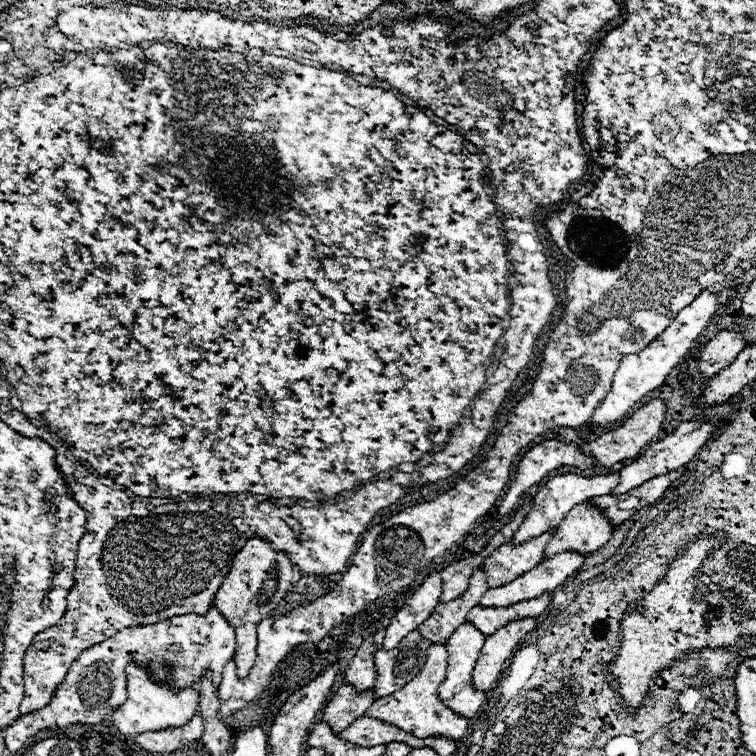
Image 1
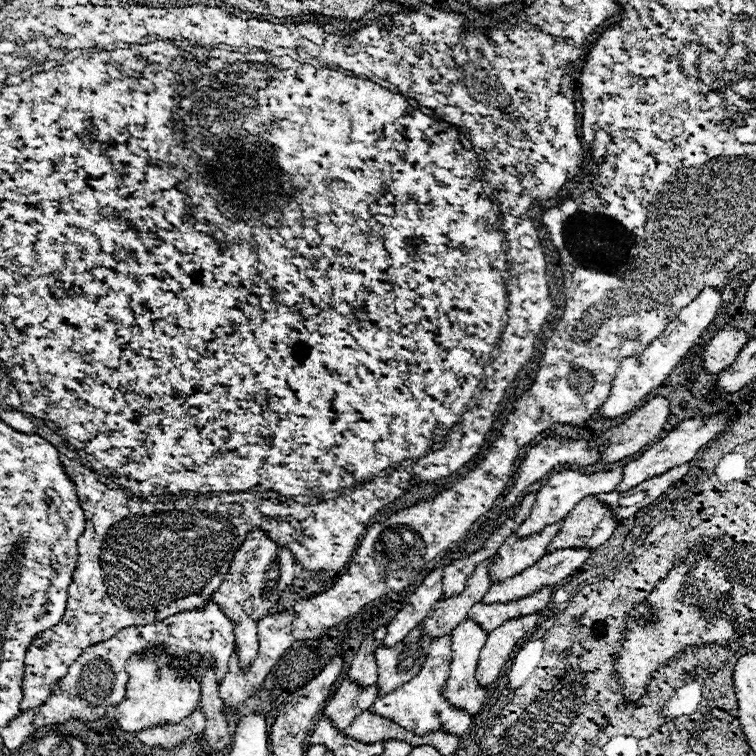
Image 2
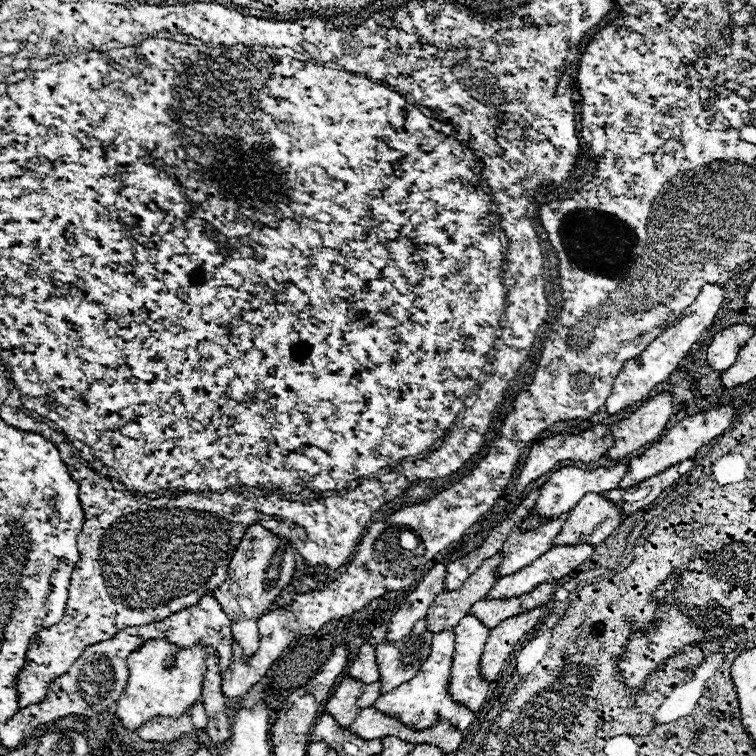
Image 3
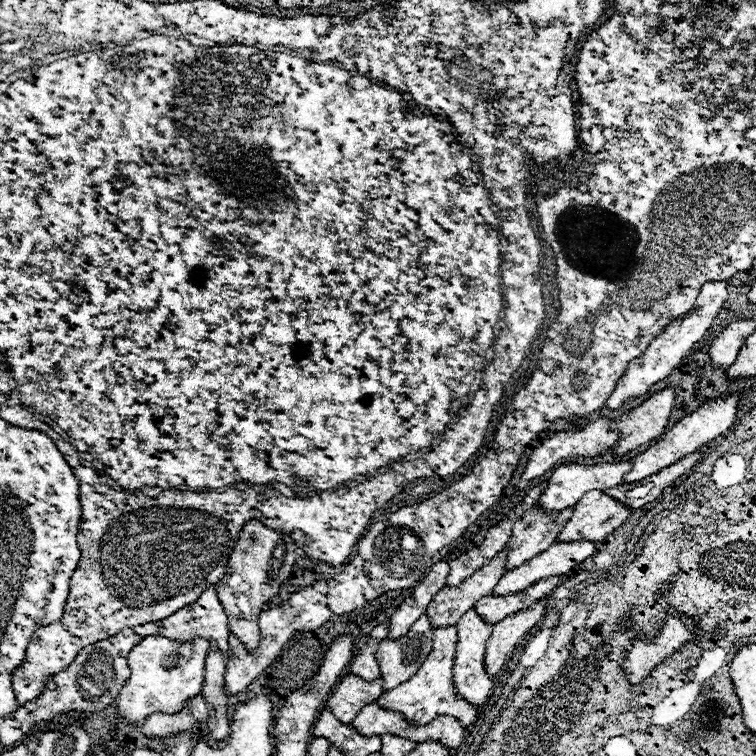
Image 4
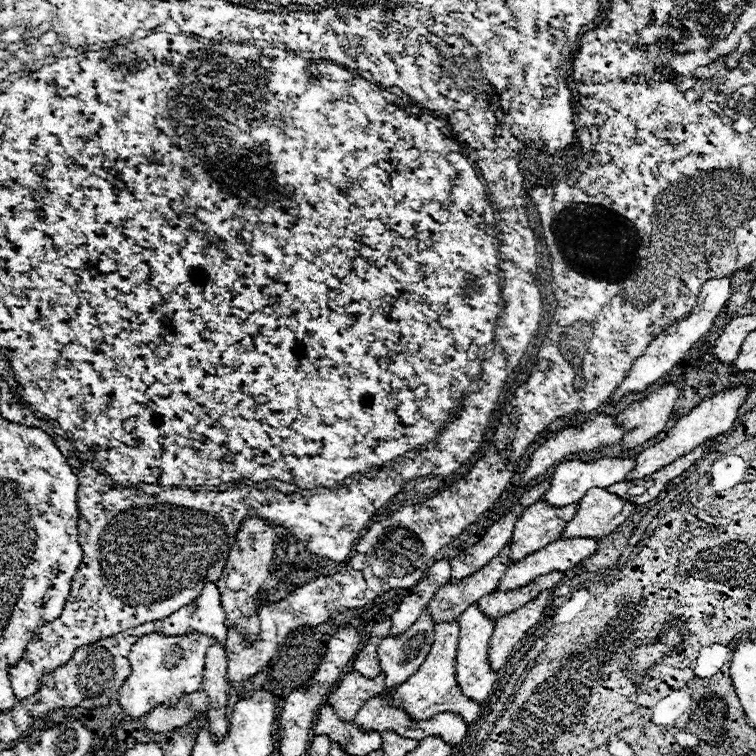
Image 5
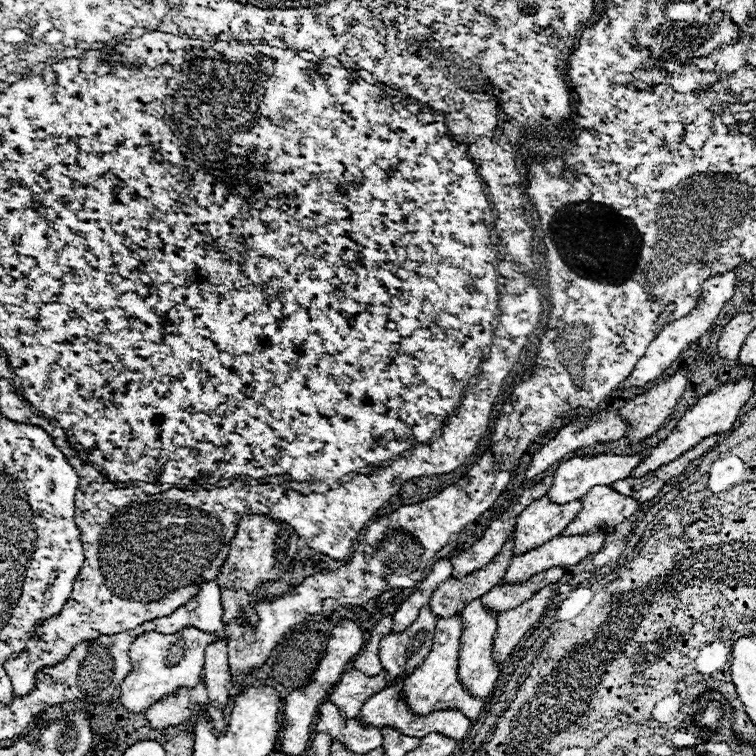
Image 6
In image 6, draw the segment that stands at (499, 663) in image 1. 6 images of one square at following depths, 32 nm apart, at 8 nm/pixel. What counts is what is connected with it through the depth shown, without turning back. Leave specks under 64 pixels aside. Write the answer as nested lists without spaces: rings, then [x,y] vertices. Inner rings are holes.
[[[550,584],[550,588],[540,588],[530,600],[498,616],[498,632],[494,636],[494,658],[496,660],[500,662],[506,660],[510,652],[526,636],[526,632],[540,620],[542,612],[546,610],[550,602],[552,592],[554,592],[554,584]]]

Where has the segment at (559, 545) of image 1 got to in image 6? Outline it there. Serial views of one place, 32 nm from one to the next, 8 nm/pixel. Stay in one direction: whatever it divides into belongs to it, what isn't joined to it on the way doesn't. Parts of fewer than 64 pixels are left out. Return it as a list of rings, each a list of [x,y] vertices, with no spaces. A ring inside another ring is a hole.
[[[612,486],[590,488],[590,492],[582,498],[582,510],[578,516],[566,526],[564,534],[582,534],[594,532],[598,526],[618,526],[630,514],[638,510],[640,502],[632,496],[622,496],[614,492]]]

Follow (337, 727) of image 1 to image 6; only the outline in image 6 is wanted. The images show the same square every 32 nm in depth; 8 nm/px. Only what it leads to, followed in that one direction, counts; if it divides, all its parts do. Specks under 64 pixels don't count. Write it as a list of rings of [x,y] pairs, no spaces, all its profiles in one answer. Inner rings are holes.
[[[350,668],[342,674],[342,680],[334,686],[328,700],[332,700],[346,718],[354,718],[362,710],[362,704],[382,688],[386,688],[384,670],[378,676],[366,676],[356,668]]]

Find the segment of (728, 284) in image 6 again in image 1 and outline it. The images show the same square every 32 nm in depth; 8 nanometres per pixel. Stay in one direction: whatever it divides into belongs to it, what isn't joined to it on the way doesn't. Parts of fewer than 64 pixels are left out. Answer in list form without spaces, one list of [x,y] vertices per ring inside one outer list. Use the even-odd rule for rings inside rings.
[[[704,290],[688,308],[684,308],[674,320],[672,324],[666,328],[666,332],[662,332],[656,340],[652,340],[642,352],[638,354],[630,354],[622,360],[614,382],[612,382],[612,390],[608,392],[606,400],[594,410],[590,422],[600,424],[600,426],[608,426],[616,420],[620,420],[626,412],[632,410],[632,406],[636,402],[640,402],[648,392],[652,392],[654,388],[662,386],[666,376],[670,374],[670,370],[684,358],[684,354],[692,348],[694,340],[702,334],[702,330],[710,324],[714,312],[718,306],[718,296],[710,294],[708,290]]]

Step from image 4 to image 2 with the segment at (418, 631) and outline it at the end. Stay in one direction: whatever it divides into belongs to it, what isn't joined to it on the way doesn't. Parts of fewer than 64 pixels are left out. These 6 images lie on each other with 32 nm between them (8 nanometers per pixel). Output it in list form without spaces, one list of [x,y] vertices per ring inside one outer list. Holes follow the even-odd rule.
[[[418,624],[418,628],[414,628],[394,648],[386,648],[384,644],[376,648],[378,692],[382,696],[406,684],[420,672],[430,650],[430,642],[430,636],[422,632],[422,624]]]

